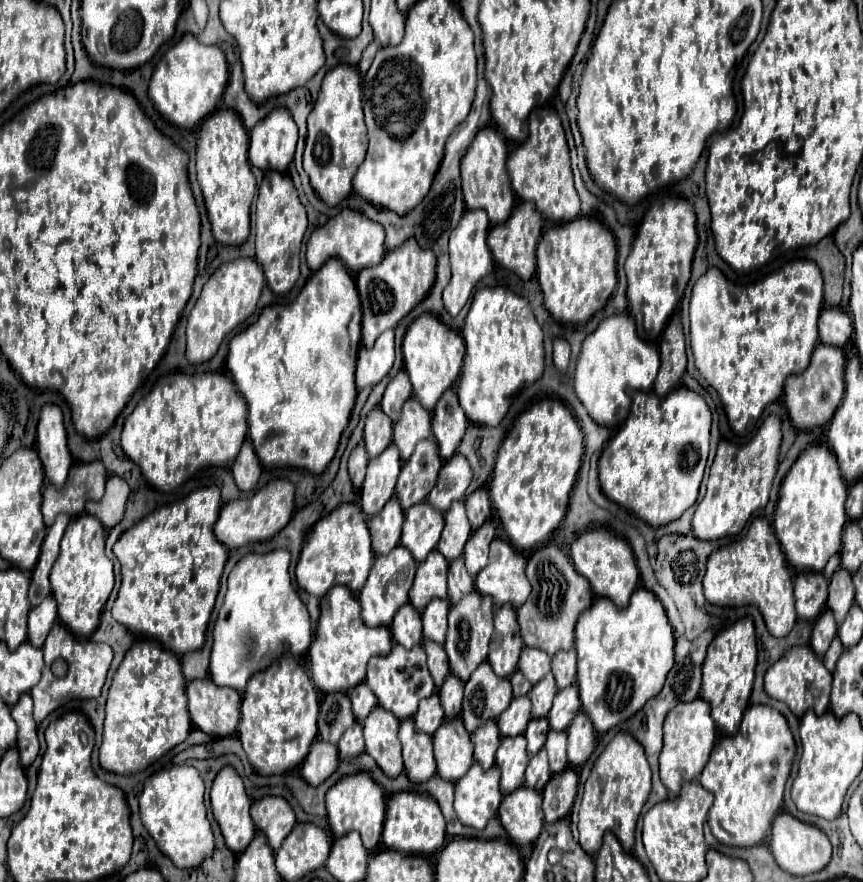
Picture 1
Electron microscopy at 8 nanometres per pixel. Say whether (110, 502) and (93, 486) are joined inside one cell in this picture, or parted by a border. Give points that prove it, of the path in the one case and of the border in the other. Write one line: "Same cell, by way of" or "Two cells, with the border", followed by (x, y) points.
Two cells, with the border (85, 513), (85, 505), (87, 504), (87, 501), (98, 501), (102, 499), (102, 496), (105, 494), (105, 485), (107, 479), (109, 478), (109, 475)

